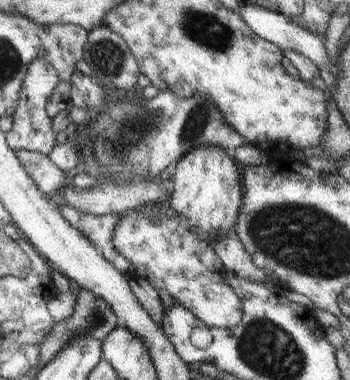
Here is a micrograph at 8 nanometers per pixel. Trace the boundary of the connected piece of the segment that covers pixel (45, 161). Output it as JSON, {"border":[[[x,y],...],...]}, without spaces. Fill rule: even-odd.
{"border":[[[18,150],[16,153],[28,175],[44,194],[48,195],[65,187],[65,171],[59,169],[48,156],[27,150]]]}

